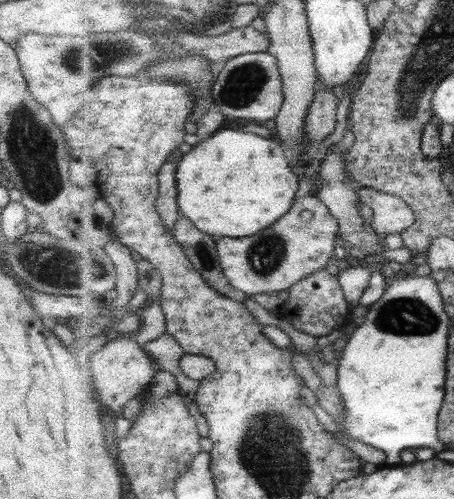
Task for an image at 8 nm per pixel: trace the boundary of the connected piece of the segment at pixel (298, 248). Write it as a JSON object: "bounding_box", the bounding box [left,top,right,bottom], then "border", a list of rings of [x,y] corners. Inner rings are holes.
{"bounding_box":[217,195,340,296],"border":[[[317,195],[296,197],[294,207],[285,217],[275,222],[271,229],[253,237],[217,237],[219,255],[227,279],[249,296],[254,293],[275,294],[290,289],[308,275],[327,267],[340,241],[337,218]]]}

